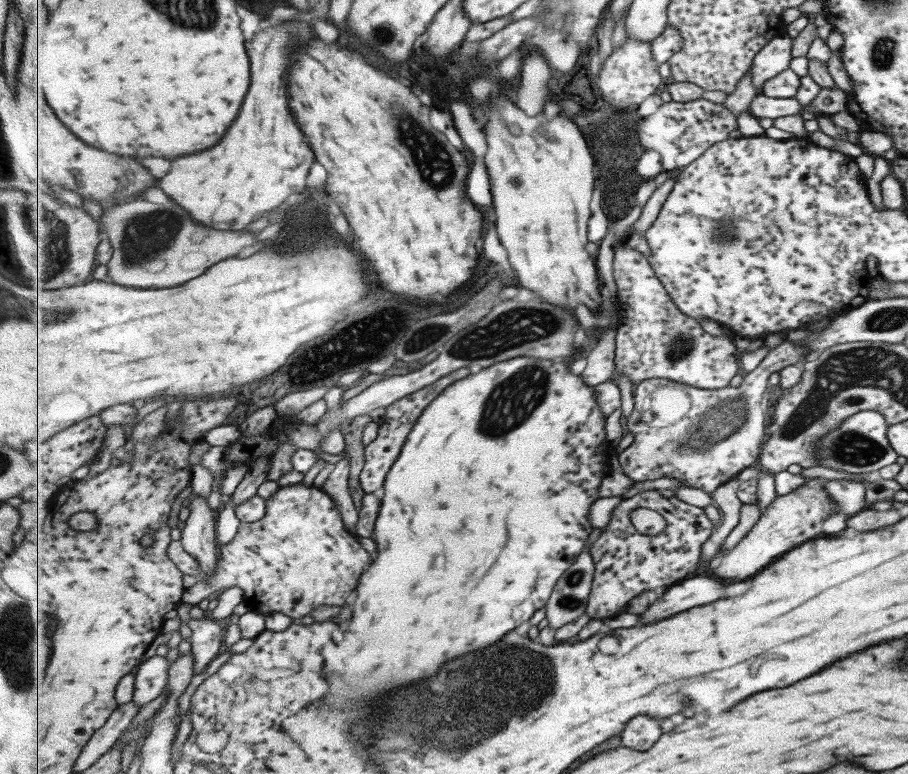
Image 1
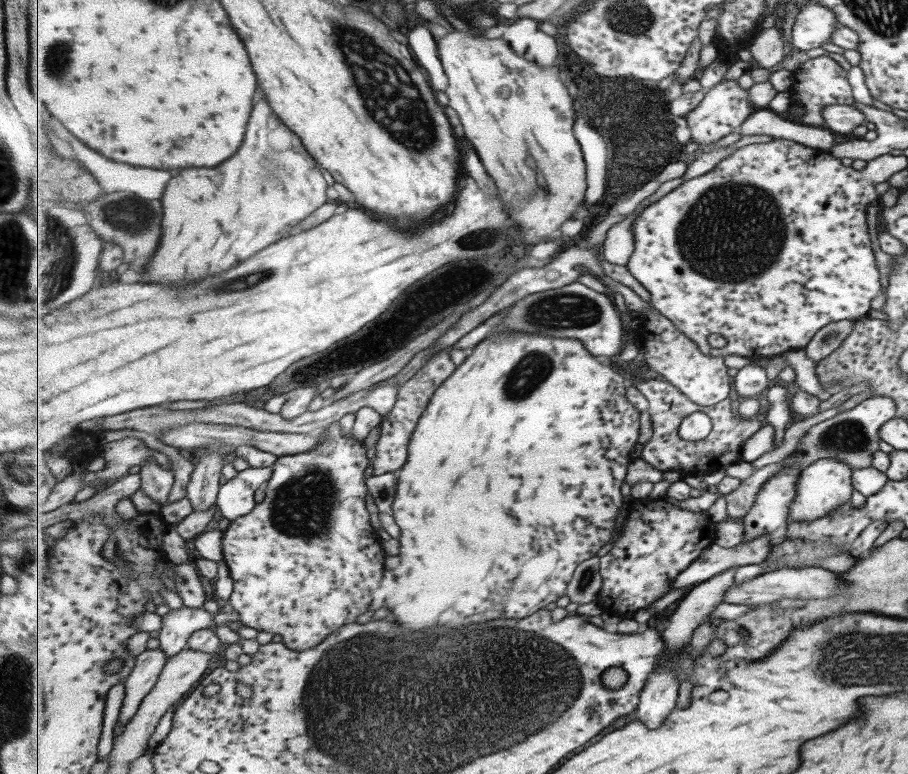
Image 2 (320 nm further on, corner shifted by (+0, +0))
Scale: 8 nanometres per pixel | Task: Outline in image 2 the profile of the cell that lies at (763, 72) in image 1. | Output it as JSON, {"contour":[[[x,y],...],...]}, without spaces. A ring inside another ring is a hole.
{"contour":[[[810,1],[798,10],[792,24],[791,43],[797,51],[813,50],[829,42],[831,33],[839,27],[834,12]]]}

